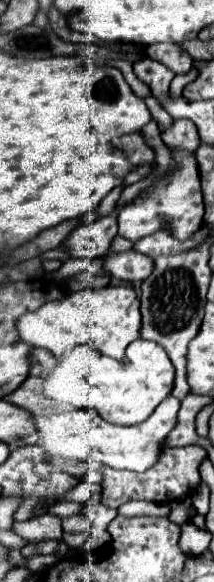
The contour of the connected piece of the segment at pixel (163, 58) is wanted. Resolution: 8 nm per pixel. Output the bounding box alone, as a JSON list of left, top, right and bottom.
[145,43,193,75]

